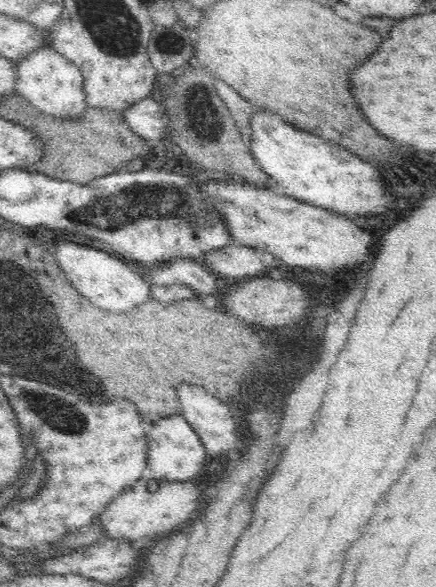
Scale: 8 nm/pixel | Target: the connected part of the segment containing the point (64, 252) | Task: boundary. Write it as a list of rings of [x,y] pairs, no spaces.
[[[61,240],[55,246],[55,256],[67,278],[73,282],[73,286],[93,304],[97,304],[103,310],[123,314],[139,304],[143,304],[151,294],[149,294],[148,280],[139,274],[125,260],[117,258],[116,255],[109,254],[108,251],[97,250],[91,246],[81,245],[69,240]]]

